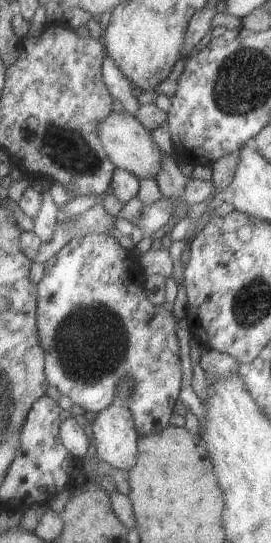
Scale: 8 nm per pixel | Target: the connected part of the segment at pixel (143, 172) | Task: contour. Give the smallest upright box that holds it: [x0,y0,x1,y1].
[98,111,163,179]

